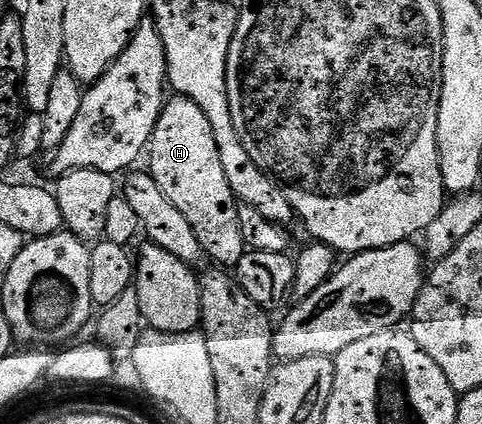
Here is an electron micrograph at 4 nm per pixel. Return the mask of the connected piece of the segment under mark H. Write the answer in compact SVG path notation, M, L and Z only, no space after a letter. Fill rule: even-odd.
M185 95L169 98L158 117L146 163L147 159L147 170L158 181L158 189L190 221L190 229L194 229L205 256L221 268L235 269L246 250L238 221L240 203L230 189L230 181L226 181L222 157L218 157L218 145L214 145L214 129L210 129L206 113Z

